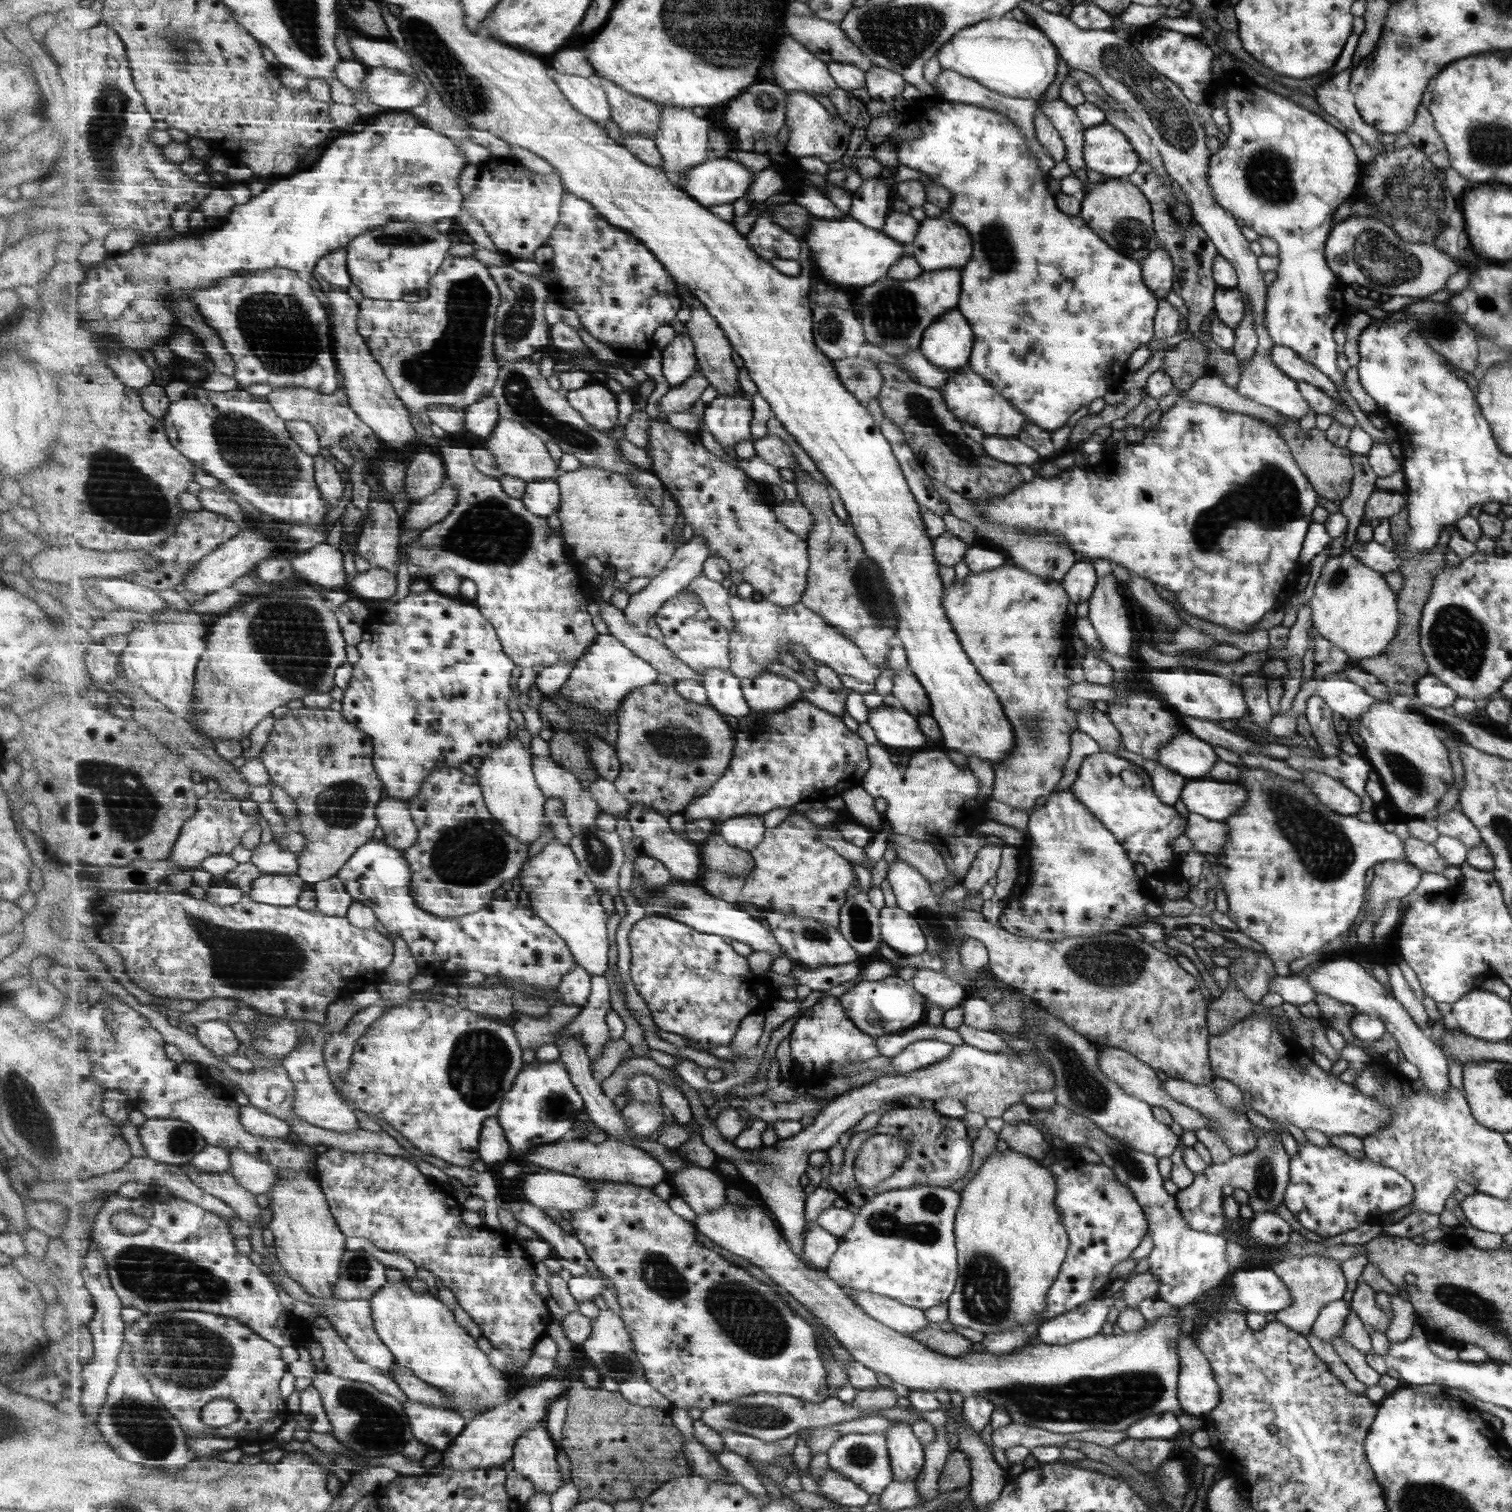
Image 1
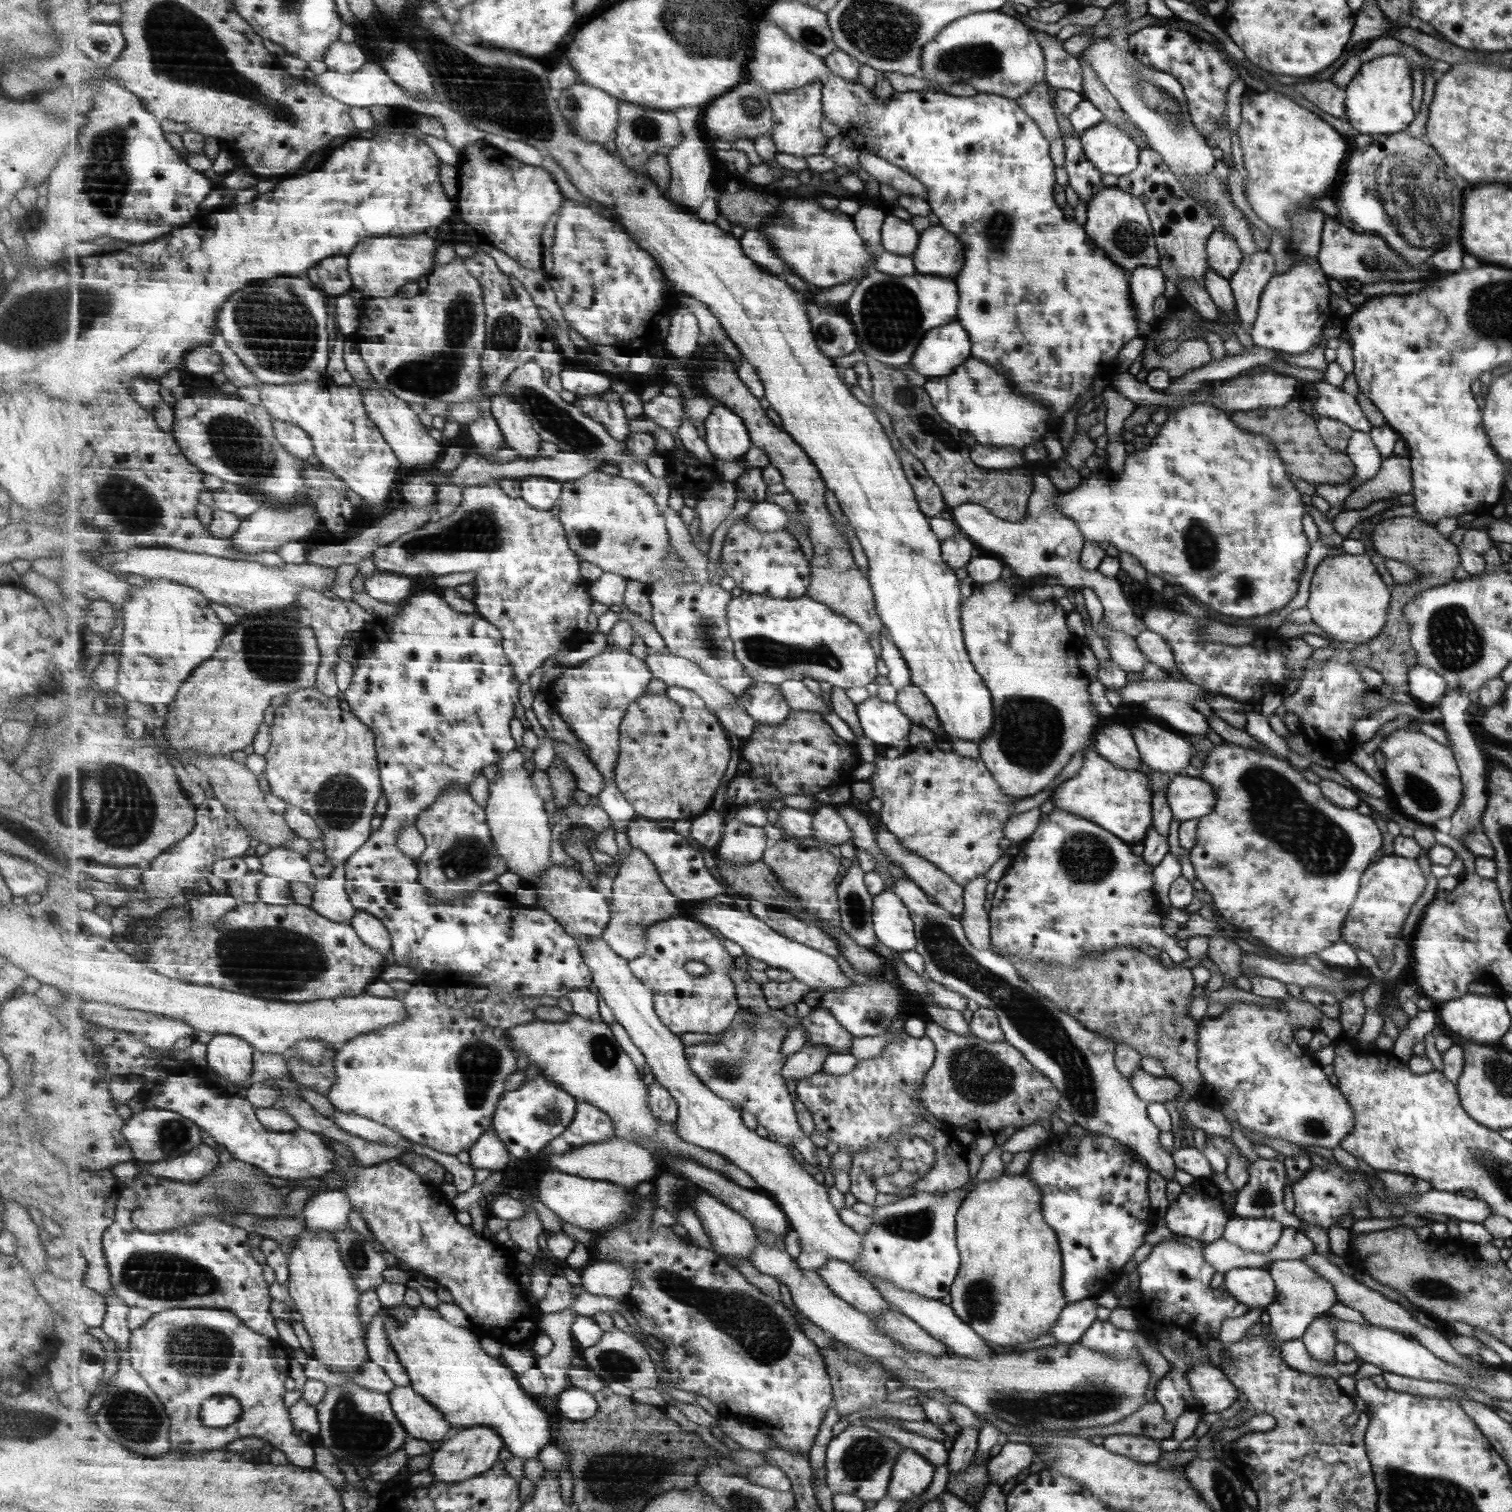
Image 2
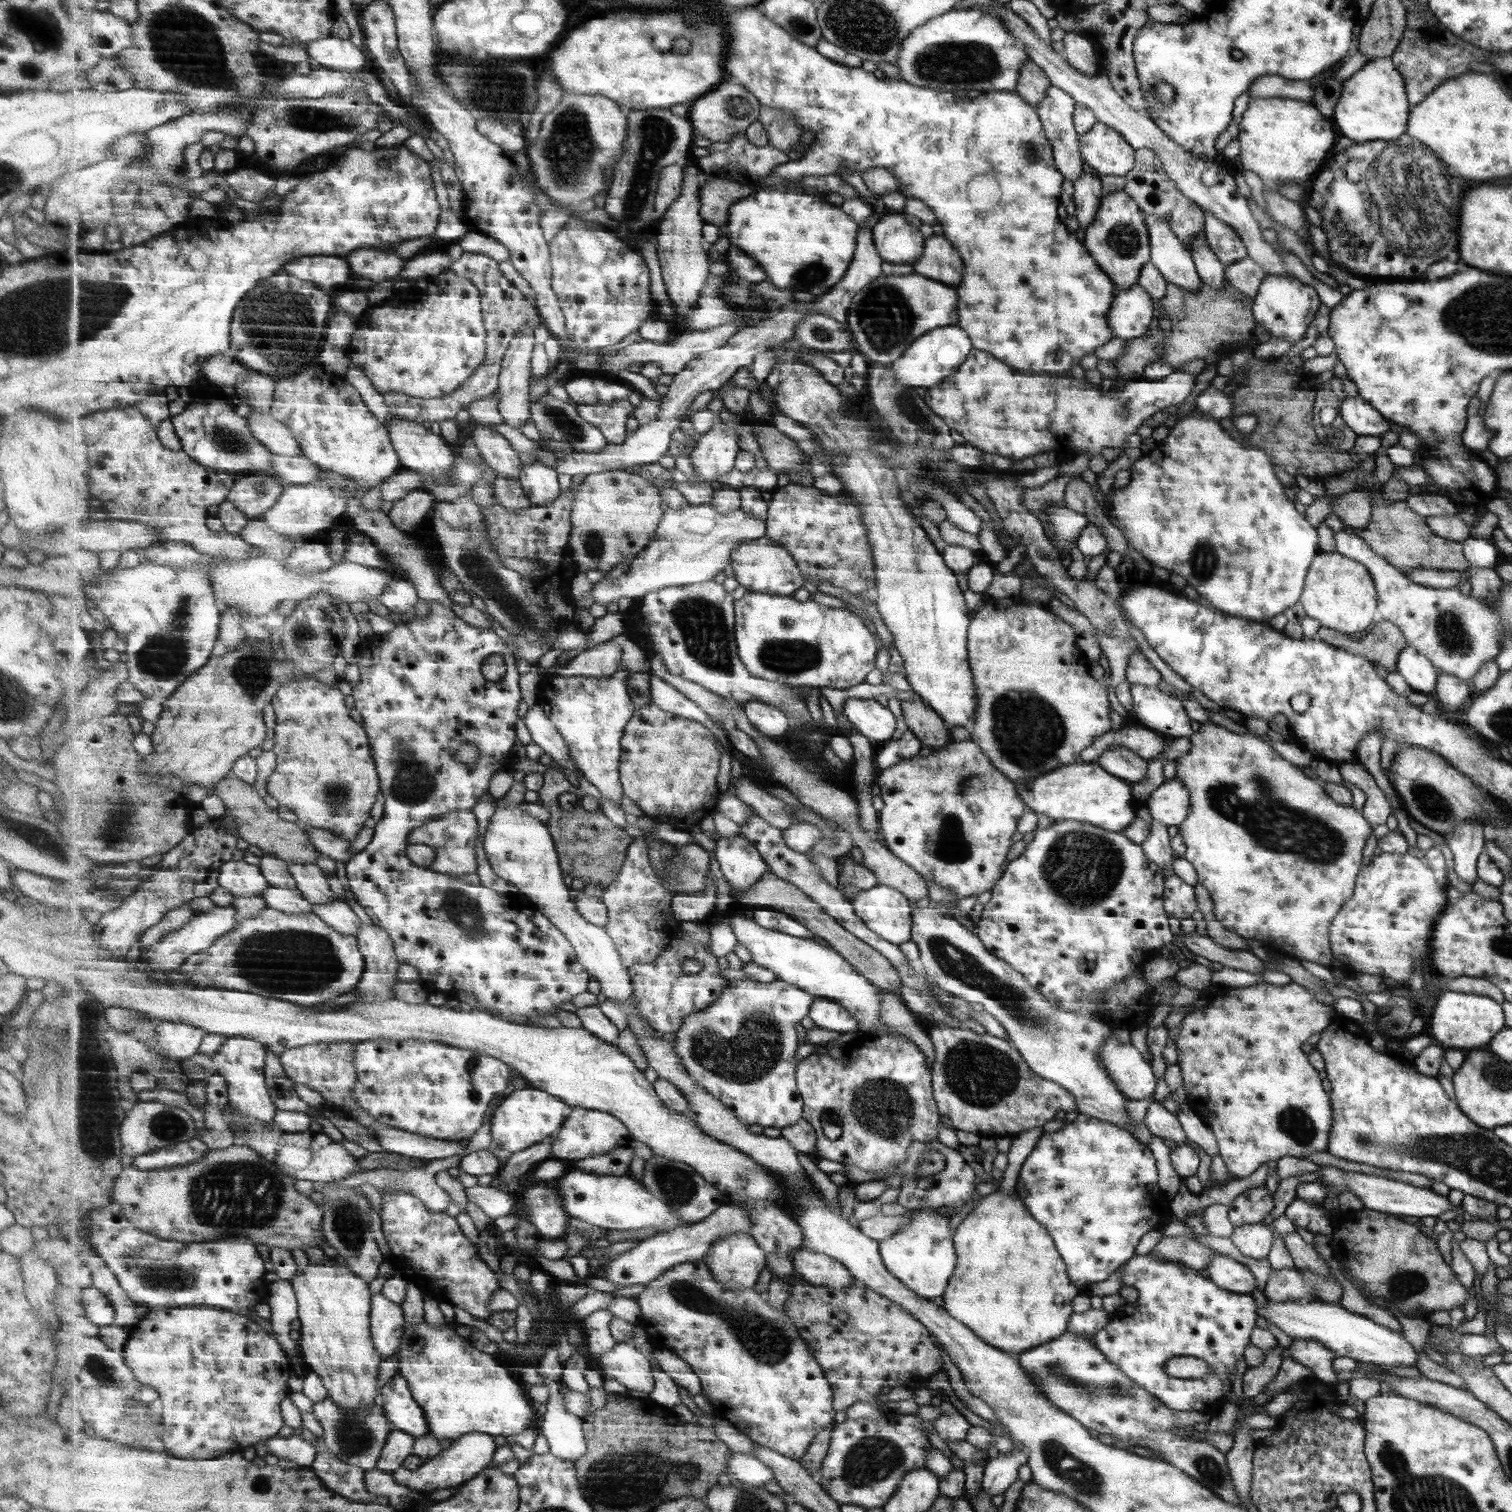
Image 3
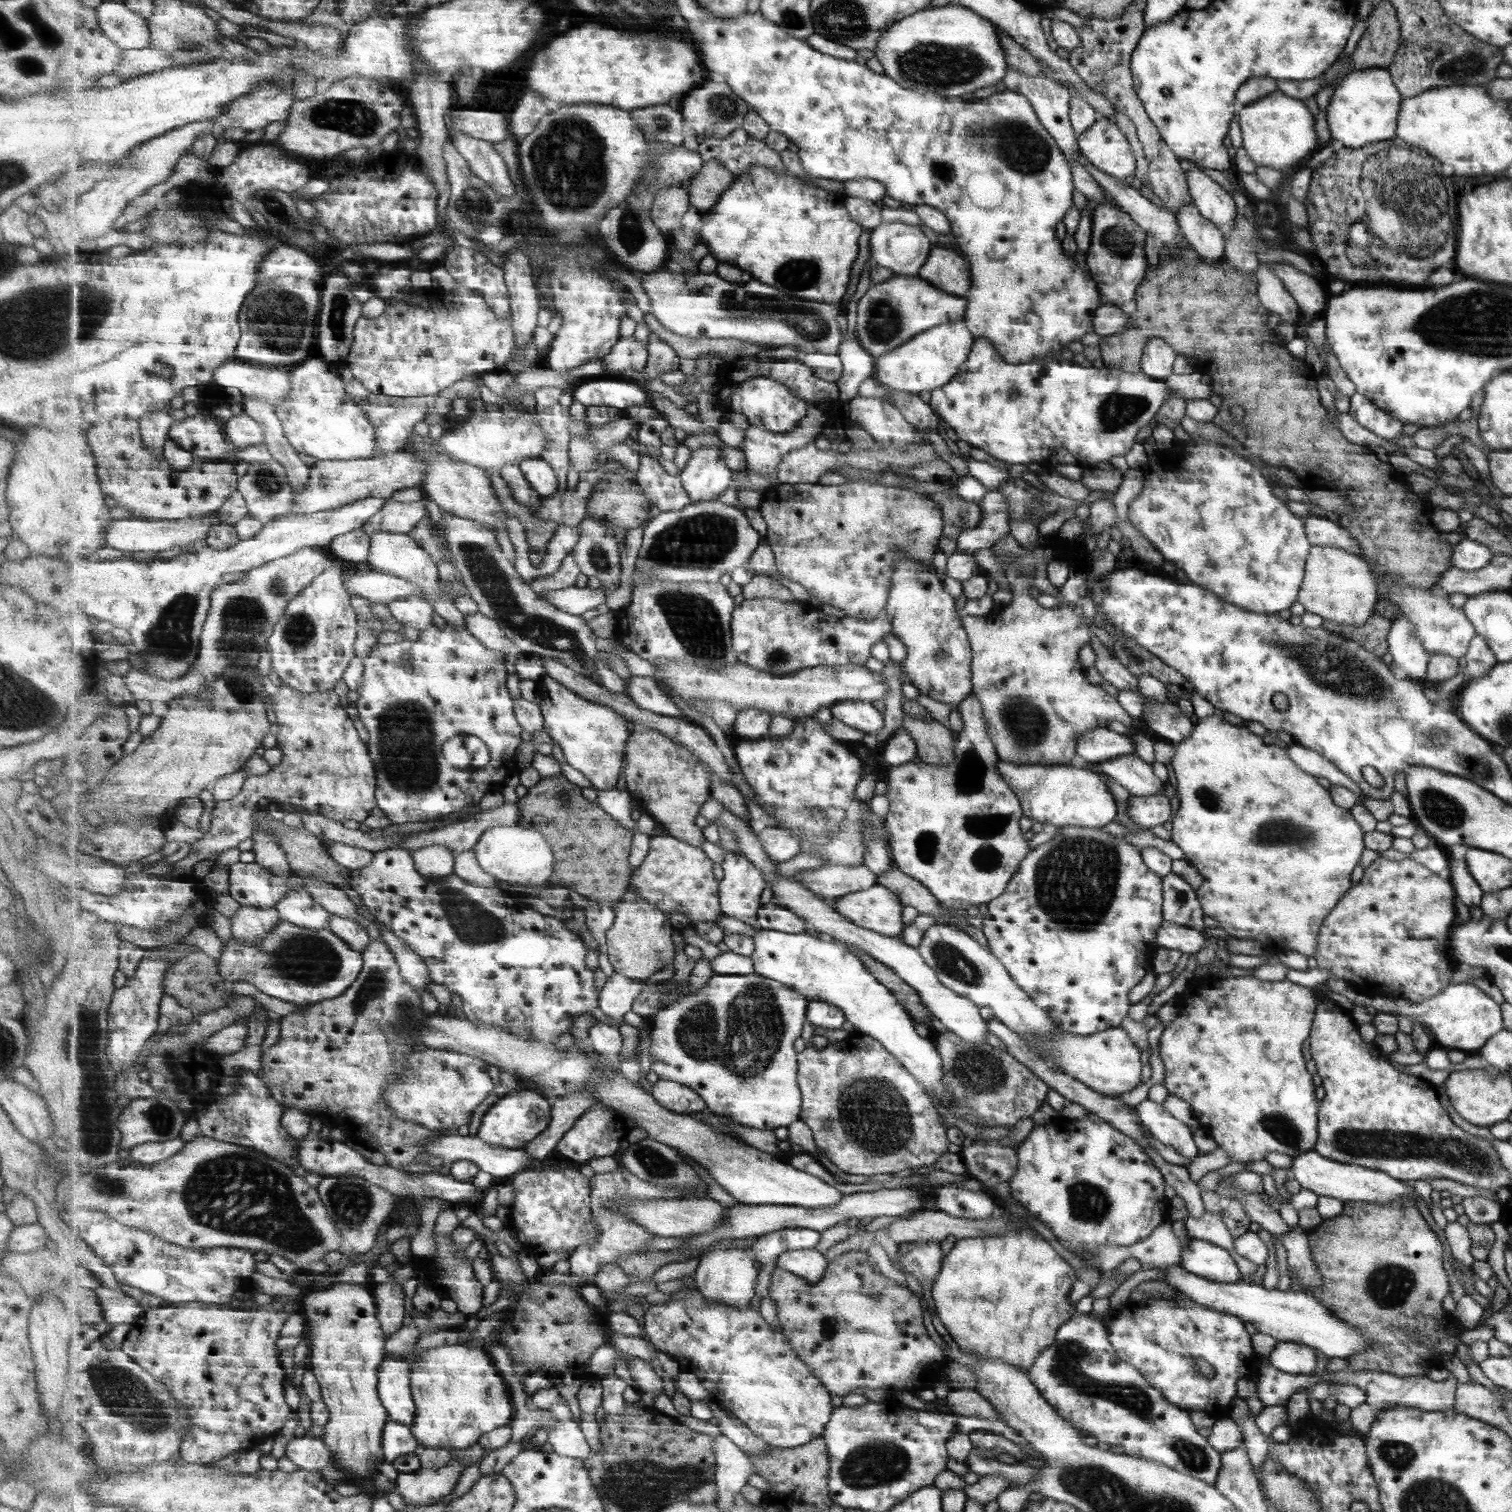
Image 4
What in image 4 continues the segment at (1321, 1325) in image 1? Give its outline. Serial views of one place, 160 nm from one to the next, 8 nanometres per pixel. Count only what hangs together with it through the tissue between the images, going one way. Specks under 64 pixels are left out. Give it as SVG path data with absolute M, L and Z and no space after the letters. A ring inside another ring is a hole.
M1277 1342L1268 1356L1270 1366L1287 1374L1310 1374L1316 1359L1315 1350L1291 1342Z

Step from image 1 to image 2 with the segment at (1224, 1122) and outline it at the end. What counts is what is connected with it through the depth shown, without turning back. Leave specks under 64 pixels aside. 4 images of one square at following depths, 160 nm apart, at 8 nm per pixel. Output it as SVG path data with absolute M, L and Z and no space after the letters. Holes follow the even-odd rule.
M1143 1069L1133 1071L1128 1081L1131 1083L1132 1089L1136 1091L1137 1098L1147 1104L1150 1102L1173 1102L1179 1093L1183 1093L1182 1088L1174 1079L1167 1076L1154 1077Z

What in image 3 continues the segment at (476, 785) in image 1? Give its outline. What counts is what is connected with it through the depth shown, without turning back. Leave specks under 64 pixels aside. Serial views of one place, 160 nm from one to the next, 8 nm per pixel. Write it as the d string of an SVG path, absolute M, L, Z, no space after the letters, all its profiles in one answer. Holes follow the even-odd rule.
M471 809L456 810L412 830L408 843L424 843L437 852L437 861L430 868L433 872L462 878L465 874L475 874L477 870L477 852L475 852L475 844L479 836L477 832L479 832L477 816Z

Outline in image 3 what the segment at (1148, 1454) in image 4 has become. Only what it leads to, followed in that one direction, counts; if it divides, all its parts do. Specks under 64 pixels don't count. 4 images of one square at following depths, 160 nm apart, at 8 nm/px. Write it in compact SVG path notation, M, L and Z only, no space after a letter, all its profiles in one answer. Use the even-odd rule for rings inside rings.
M1065 1332L1053 1341L1027 1350L1015 1358L1036 1387L1040 1388L1045 1399L1049 1399L1065 1414L1072 1415L1087 1430L1109 1434L1115 1441L1134 1442L1134 1446L1151 1450L1157 1459L1179 1468L1225 1502L1239 1506L1224 1455L1210 1444L1190 1442L1186 1437L1175 1434L1179 1428L1192 1428L1197 1422L1207 1422L1211 1415L1197 1411L1174 1411L1160 1403L1149 1391L1131 1382L1121 1369L1111 1364L1085 1335Z

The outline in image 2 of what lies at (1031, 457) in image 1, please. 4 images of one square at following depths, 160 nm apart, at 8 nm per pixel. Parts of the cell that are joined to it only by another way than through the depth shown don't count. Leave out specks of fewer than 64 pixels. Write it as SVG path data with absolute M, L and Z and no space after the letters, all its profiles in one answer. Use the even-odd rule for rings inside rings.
M975 443L969 449L969 458L984 469L1001 470L1023 466L1022 451L1014 448L997 448Z

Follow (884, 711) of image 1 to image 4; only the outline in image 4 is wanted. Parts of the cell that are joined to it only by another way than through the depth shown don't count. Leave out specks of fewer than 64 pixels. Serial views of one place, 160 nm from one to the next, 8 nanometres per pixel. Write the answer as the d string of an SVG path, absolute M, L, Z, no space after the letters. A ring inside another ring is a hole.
M847 700L832 705L830 712L836 722L843 722L847 726L862 730L869 733L871 737L883 724L882 715L871 702Z

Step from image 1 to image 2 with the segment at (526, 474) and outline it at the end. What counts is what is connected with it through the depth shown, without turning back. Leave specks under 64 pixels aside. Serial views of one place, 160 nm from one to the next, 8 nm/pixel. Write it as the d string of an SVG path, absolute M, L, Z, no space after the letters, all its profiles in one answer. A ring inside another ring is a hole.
M500 393L491 398L489 406L505 436L507 448L514 449L519 459L535 458L543 440L521 404L515 398Z

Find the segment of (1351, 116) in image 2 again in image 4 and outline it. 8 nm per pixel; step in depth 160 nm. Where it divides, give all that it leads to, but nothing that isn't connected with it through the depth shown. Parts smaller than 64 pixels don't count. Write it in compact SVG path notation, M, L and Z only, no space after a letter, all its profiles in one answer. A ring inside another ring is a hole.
M1386 69L1352 70L1333 89L1326 106L1326 123L1330 137L1341 142L1345 148L1361 148L1370 142L1395 137L1401 101L1401 95Z

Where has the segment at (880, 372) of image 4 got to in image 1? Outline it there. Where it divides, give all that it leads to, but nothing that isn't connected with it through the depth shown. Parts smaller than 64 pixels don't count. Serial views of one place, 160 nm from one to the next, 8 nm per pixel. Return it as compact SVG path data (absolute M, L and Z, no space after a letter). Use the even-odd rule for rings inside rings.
M955 308L937 316L924 330L919 349L933 366L953 371L968 365L974 341L972 327Z

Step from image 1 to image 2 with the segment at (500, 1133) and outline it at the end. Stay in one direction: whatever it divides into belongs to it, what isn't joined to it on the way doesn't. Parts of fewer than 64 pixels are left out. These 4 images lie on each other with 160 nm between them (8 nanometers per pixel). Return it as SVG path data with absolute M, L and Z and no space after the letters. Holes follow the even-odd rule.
M487 1130L485 1134L470 1148L469 1165L475 1169L504 1172L511 1162L508 1146L498 1137L494 1130Z

